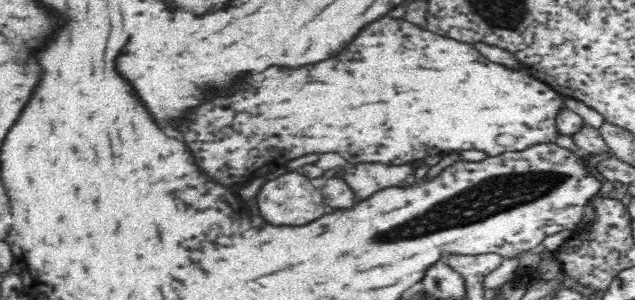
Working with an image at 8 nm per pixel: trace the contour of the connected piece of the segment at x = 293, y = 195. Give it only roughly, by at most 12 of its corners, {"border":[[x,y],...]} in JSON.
{"border":[[297,172],[269,180],[257,204],[275,226],[321,216],[321,194]]}

